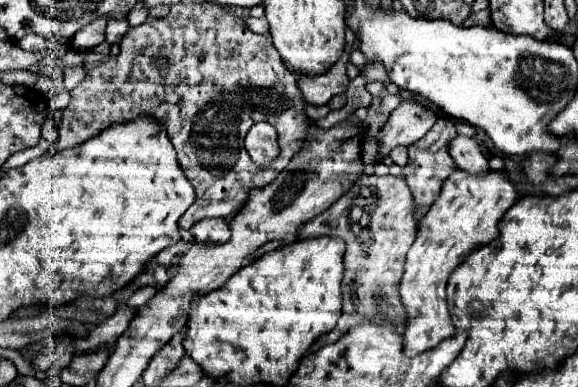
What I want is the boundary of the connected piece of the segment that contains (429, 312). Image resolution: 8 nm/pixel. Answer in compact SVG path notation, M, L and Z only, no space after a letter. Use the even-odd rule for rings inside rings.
M456 170L444 182L440 196L418 224L418 236L408 252L408 268L400 284L400 300L408 316L402 350L406 358L414 358L426 350L432 350L440 340L456 334L446 306L448 278L452 270L464 262L464 256L476 252L476 248L486 246L492 242L492 238L496 238L498 222L512 202L516 202L516 188L504 172L472 176L464 170Z

